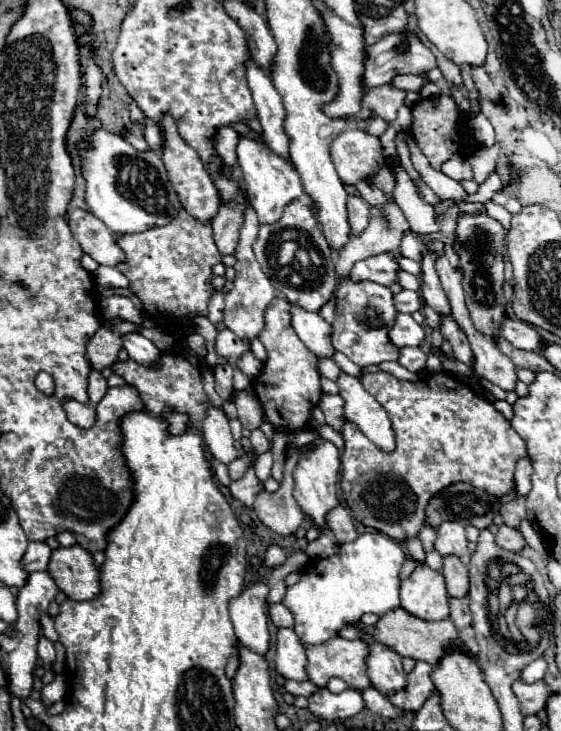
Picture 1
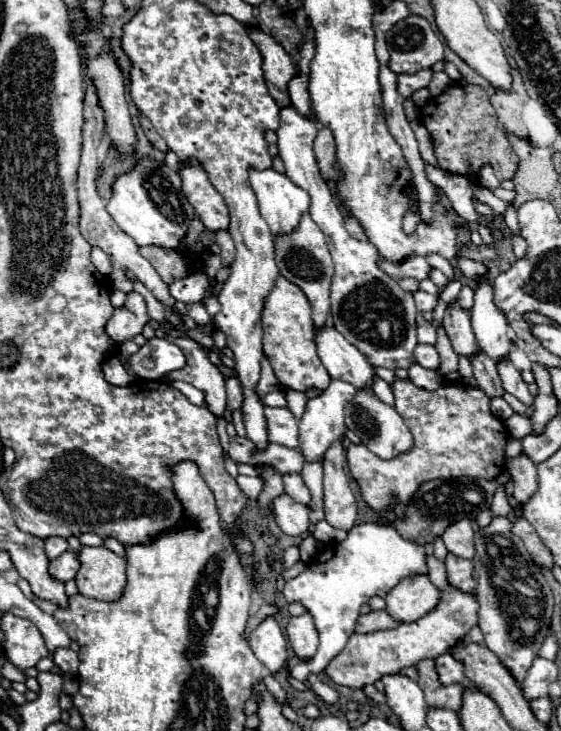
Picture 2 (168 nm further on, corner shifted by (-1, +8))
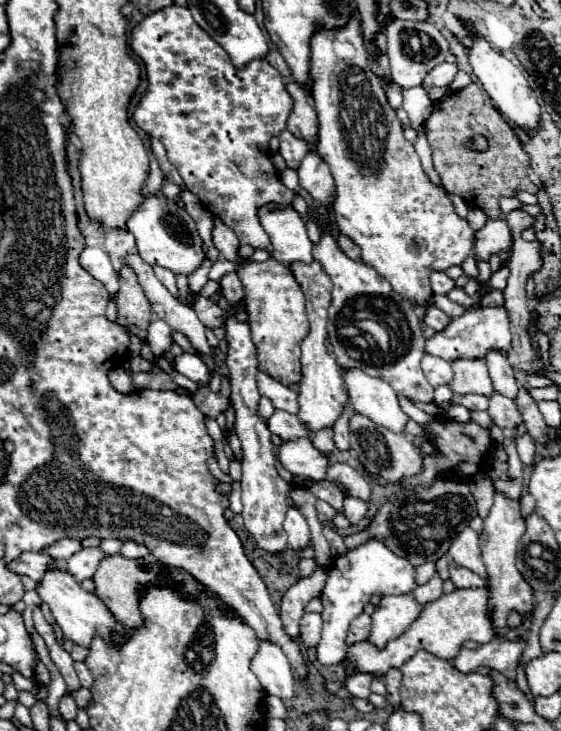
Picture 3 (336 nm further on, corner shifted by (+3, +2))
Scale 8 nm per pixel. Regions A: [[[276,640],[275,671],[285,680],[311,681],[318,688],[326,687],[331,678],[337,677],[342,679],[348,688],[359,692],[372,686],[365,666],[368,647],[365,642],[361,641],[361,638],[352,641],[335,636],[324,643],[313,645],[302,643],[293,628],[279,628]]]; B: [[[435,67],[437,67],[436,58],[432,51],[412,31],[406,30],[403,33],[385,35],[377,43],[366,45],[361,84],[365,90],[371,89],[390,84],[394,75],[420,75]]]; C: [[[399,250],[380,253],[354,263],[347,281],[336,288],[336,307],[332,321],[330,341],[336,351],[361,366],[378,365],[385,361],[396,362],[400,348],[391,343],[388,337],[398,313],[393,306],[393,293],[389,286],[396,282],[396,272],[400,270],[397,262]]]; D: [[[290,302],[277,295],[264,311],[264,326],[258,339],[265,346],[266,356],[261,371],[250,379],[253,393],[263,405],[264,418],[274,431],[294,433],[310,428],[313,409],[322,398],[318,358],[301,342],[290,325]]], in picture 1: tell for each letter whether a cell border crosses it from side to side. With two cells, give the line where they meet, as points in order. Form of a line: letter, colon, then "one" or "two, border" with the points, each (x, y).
A: two, border (302, 643), (306, 655), (305, 670), (308, 680)
B: one
C: two, border (349, 276), (353, 281), (371, 281), (388, 286)
D: one

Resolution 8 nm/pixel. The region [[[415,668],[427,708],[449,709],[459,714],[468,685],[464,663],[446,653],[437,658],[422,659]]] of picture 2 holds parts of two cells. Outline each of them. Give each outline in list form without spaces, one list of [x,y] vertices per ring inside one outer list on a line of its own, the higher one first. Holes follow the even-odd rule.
[[[451,653],[435,658],[439,679],[444,685],[454,683],[468,685],[464,663],[456,659]]]
[[[426,658],[416,663],[418,686],[424,692],[427,708],[449,709],[459,714],[463,702],[465,684],[441,683],[435,658]]]

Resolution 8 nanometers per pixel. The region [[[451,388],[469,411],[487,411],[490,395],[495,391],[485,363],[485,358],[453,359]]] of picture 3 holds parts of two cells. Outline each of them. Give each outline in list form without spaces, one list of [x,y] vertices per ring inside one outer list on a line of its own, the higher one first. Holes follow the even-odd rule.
[[[485,358],[453,359],[451,388],[456,397],[475,393],[490,398],[495,391],[485,363]]]
[[[467,393],[467,395],[456,397],[456,401],[467,407],[469,411],[487,411],[489,409],[489,398],[484,395]]]

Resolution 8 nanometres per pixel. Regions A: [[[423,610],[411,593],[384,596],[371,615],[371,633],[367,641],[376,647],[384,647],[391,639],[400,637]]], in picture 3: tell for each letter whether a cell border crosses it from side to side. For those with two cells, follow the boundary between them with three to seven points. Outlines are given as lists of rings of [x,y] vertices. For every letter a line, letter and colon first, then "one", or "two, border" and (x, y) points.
A: one

